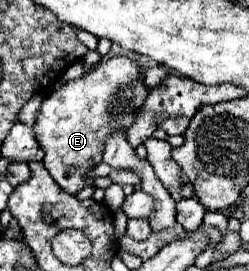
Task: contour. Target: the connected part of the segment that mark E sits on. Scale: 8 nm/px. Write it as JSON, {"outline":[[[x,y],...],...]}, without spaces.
{"outline":[[[125,56],[101,58],[101,64],[93,72],[83,74],[83,78],[79,80],[67,82],[63,88],[55,90],[43,100],[33,130],[39,146],[45,152],[43,166],[65,192],[75,194],[83,186],[93,186],[93,180],[85,180],[85,174],[93,166],[103,162],[101,156],[107,134],[111,134],[115,126],[127,130],[137,118],[137,114],[131,112],[127,112],[125,116],[111,116],[107,108],[113,104],[113,96],[129,82],[133,82],[139,74],[141,68]]]}

